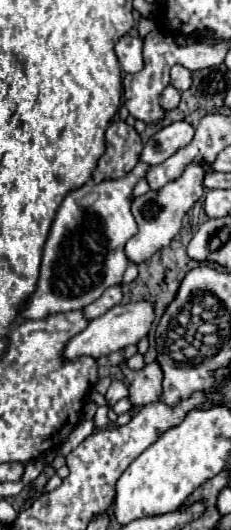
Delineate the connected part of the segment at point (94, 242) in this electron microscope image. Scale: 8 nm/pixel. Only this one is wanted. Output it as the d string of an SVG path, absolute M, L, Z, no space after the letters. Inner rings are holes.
M139 162L123 178L103 180L99 184L89 180L63 198L45 242L37 288L17 312L17 324L23 320L39 320L47 314L79 310L81 306L87 306L99 298L105 288L122 283L125 268L129 264L125 256L125 242L137 232L137 224L131 214L131 192L147 170L149 166ZM91 192L95 194L93 204L87 208L81 206L79 198L85 198Z

